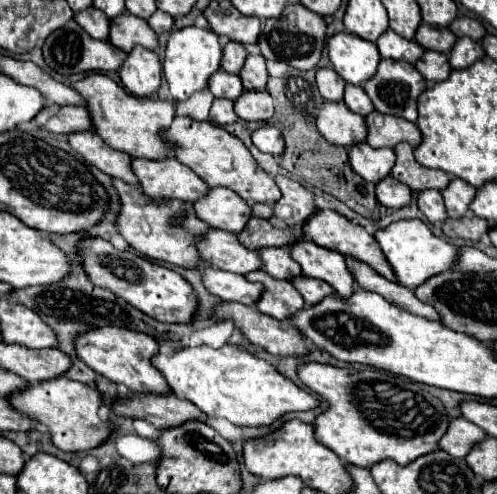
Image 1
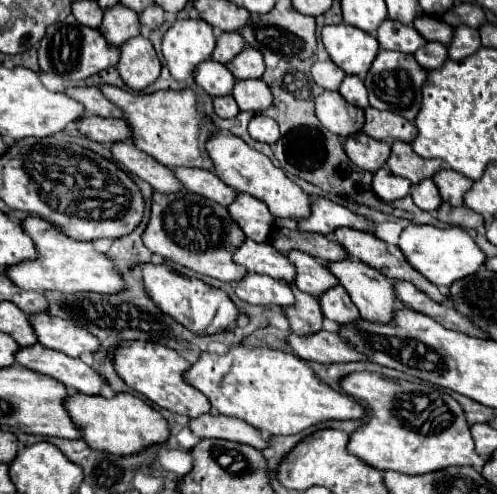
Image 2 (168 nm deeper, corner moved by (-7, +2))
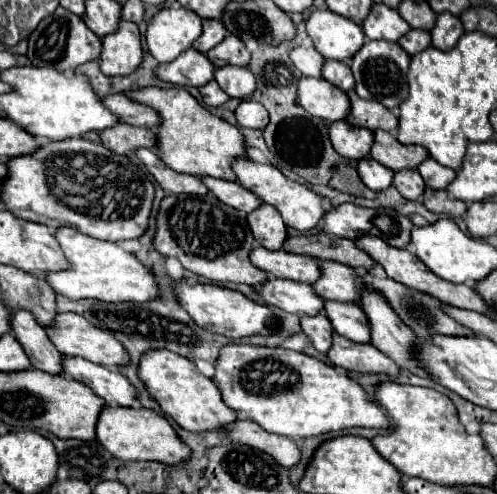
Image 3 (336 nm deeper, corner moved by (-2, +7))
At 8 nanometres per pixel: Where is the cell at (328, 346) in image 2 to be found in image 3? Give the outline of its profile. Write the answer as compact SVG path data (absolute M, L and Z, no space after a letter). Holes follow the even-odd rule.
M333 334L333 346L327 354L333 366L339 366L347 372L357 374L385 374L389 378L397 378L401 368L383 352L379 352L373 344L357 344L339 334Z

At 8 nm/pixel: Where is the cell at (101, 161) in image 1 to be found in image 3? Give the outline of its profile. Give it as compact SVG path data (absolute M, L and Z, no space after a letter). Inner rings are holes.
M141 148L135 154L147 166L147 170L155 176L155 180L161 184L165 194L197 194L197 196L203 196L209 192L207 186L199 178L183 176L183 174L171 170L153 150Z

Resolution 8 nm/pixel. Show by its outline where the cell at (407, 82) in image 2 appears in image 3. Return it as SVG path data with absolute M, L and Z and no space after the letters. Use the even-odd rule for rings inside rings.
M369 40L361 46L359 52L351 58L351 72L355 76L355 92L361 98L379 100L389 110L399 108L399 100L407 98L407 68L409 68L411 56L403 52L403 48L397 42L389 40Z

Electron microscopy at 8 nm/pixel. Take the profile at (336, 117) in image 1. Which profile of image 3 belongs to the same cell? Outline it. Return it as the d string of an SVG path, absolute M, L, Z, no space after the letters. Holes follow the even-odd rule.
M303 76L297 84L297 102L311 114L329 122L345 120L349 108L349 98L343 90L327 84L323 78Z

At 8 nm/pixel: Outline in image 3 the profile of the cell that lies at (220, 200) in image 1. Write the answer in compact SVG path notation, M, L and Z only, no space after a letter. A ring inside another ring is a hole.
M263 204L263 208L257 208L257 212L249 216L249 226L257 244L261 244L263 248L267 250L283 248L283 242L287 240L287 226L283 224L277 208Z

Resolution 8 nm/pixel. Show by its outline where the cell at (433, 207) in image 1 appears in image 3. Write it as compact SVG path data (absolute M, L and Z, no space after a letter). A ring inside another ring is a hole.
M399 170L393 176L393 186L407 200L419 200L425 190L425 182L417 170Z

